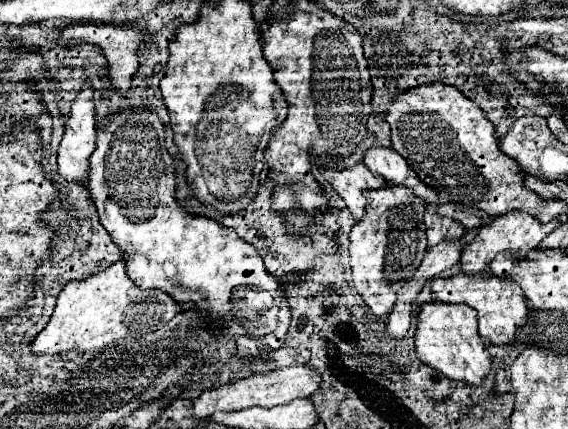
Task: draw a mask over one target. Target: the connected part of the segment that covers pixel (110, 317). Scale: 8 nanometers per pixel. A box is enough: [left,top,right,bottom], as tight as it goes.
[30,261,136,355]

